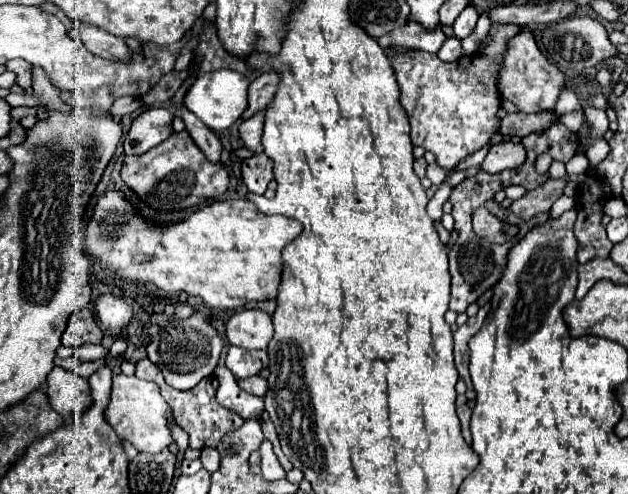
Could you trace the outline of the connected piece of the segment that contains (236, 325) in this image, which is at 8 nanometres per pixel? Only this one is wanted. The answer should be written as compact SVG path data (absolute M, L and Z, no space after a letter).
M263 310L235 312L227 322L227 340L245 350L267 350L273 338L271 316Z

